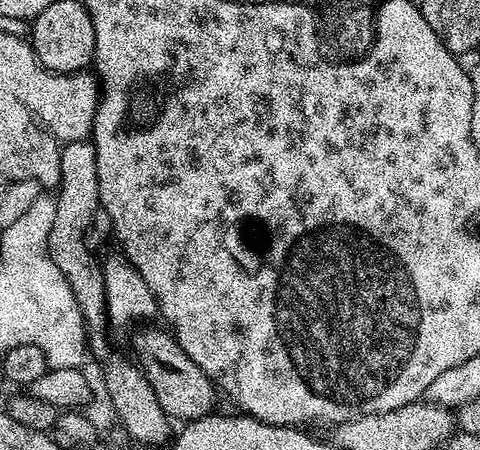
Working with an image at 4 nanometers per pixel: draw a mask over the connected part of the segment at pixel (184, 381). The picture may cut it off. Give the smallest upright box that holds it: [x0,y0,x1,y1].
[132,325,218,421]

